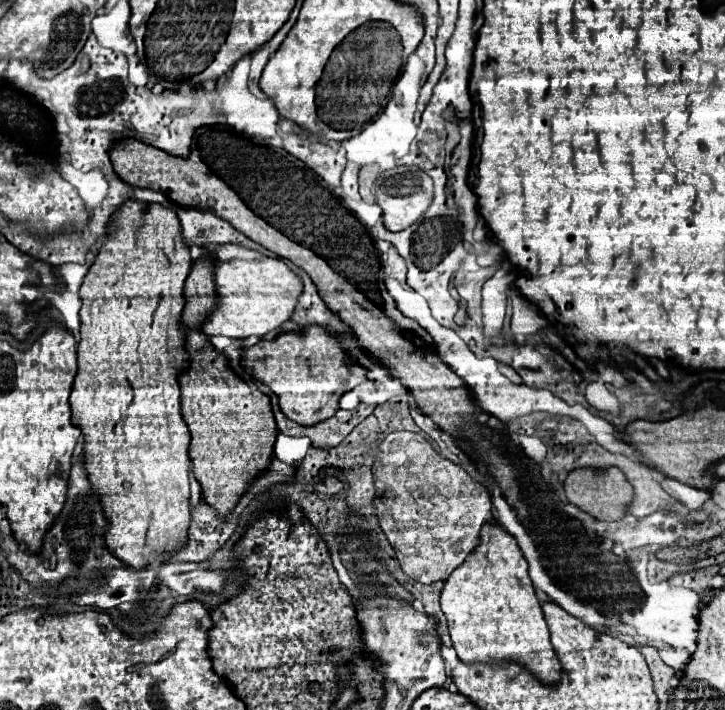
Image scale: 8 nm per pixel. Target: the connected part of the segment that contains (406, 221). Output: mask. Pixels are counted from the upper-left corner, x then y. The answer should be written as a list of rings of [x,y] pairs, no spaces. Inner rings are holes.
[[[396,166],[386,170],[376,180],[376,204],[384,212],[384,226],[388,230],[404,230],[414,224],[432,204],[434,184],[430,176],[418,166]]]

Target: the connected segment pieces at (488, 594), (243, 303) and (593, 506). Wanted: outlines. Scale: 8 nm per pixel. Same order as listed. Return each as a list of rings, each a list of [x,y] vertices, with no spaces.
[[[486,522],[480,532],[480,544],[474,548],[474,552],[468,554],[462,566],[458,566],[448,580],[444,582],[440,604],[442,612],[446,614],[450,638],[458,652],[458,658],[462,662],[504,662],[514,660],[518,664],[524,664],[532,674],[538,676],[542,682],[558,682],[560,680],[560,662],[556,658],[556,652],[550,644],[548,624],[544,620],[540,602],[536,598],[532,580],[528,576],[528,562],[512,534],[508,534],[500,524]]]
[[[222,244],[210,252],[214,258],[218,258],[216,292],[220,302],[204,322],[202,332],[208,336],[222,334],[238,340],[248,336],[262,338],[290,320],[302,294],[302,280],[280,258],[270,258],[238,244]]]
[[[576,468],[564,480],[564,492],[570,504],[580,506],[584,512],[592,514],[598,520],[618,520],[626,514],[626,506],[632,500],[632,486],[624,478],[622,470],[612,468]]]

